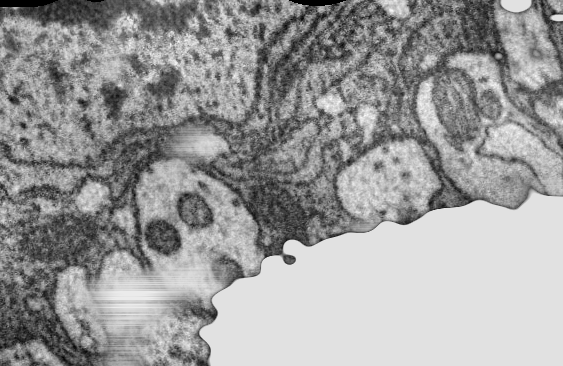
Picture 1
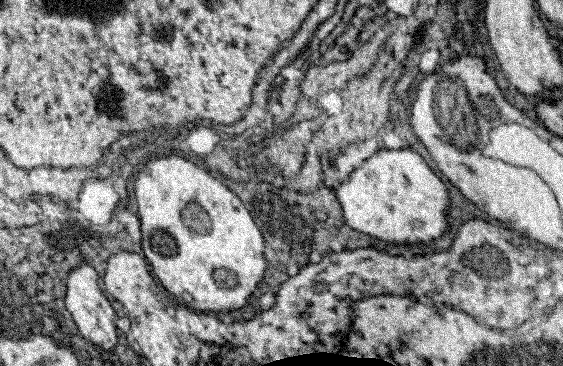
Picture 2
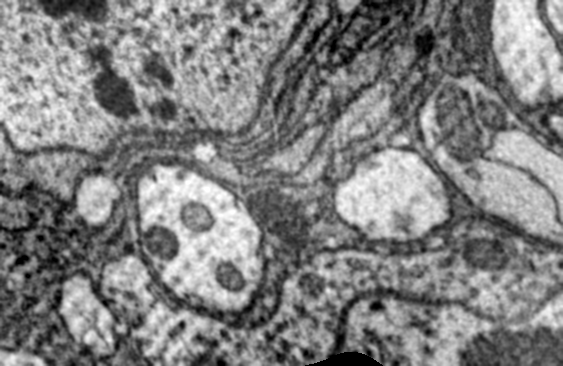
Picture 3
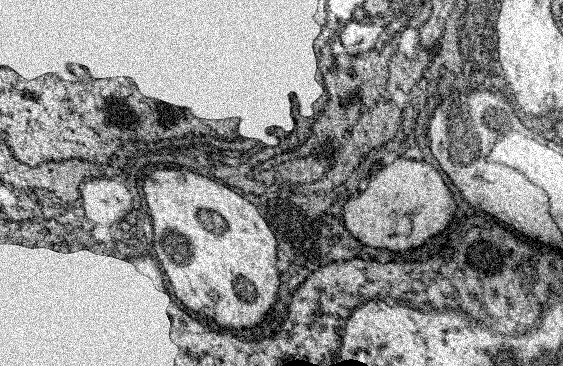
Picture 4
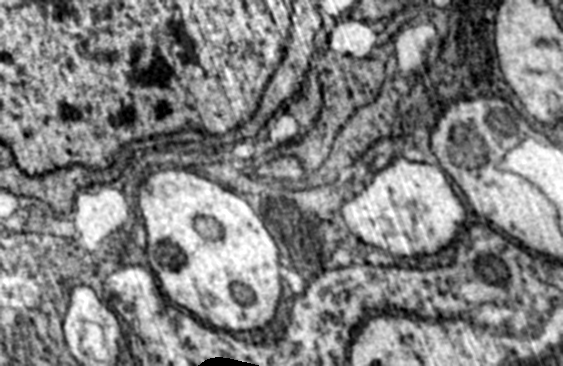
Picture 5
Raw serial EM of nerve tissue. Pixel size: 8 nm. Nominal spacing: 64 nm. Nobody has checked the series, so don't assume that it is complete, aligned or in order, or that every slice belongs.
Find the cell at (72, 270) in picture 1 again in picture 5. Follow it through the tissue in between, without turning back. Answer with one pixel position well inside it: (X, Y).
(91, 329)

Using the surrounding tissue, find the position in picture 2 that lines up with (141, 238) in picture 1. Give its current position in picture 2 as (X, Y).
(142, 240)

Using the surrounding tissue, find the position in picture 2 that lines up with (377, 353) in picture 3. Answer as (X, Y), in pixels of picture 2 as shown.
(383, 352)

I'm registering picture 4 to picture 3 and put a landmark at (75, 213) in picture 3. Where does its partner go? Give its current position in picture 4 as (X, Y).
(84, 207)

